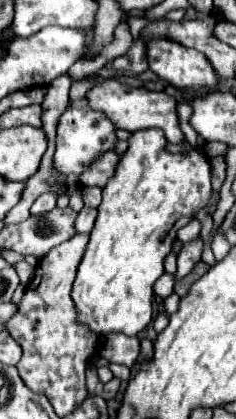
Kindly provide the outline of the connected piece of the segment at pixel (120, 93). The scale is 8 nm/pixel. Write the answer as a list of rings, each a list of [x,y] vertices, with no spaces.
[[[105,79],[103,83],[93,85],[87,91],[87,101],[89,101],[91,109],[105,113],[117,129],[125,129],[125,131],[133,133],[139,129],[157,127],[165,133],[169,143],[183,141],[183,133],[179,129],[179,121],[177,121],[177,113],[175,113],[177,103],[165,91],[151,91],[147,87],[131,87],[127,83],[119,83],[117,79]]]

